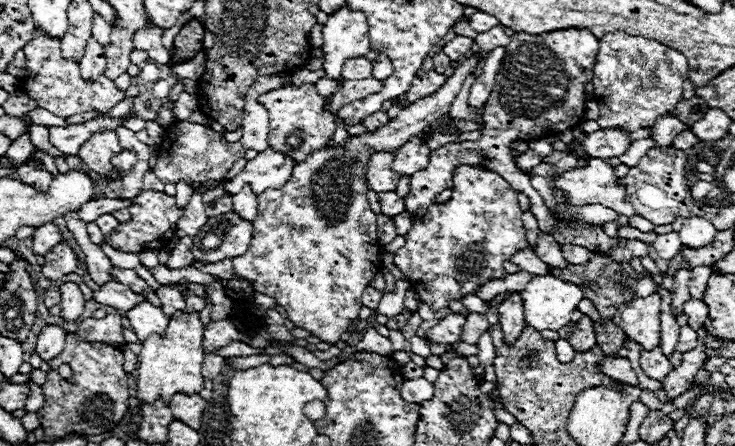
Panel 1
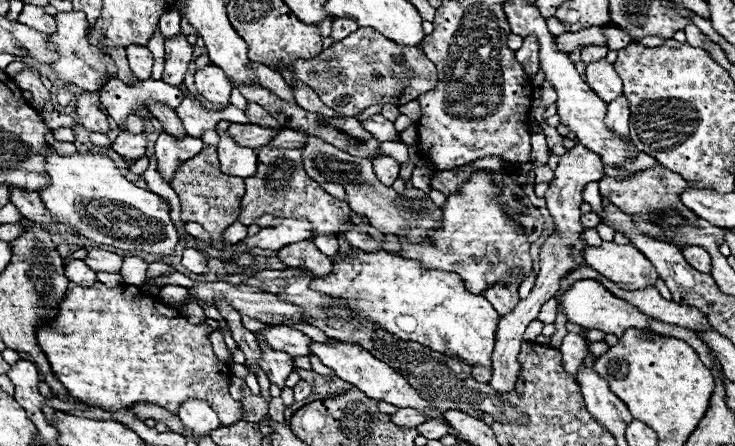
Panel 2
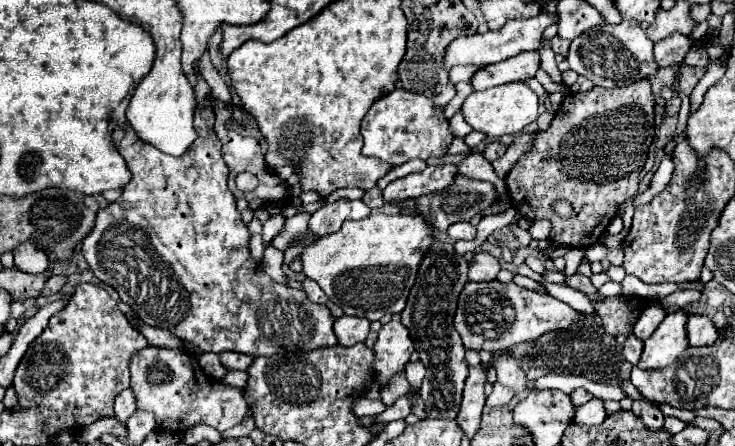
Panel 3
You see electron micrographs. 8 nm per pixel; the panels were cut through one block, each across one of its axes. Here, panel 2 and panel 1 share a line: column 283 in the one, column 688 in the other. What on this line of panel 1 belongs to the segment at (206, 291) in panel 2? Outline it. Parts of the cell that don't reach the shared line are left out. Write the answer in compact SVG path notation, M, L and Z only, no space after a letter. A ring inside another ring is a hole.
M688 300L682 306L682 312L688 316L688 326L692 326L694 330L698 330L700 326L704 326L706 318L708 318L708 308L702 300Z

